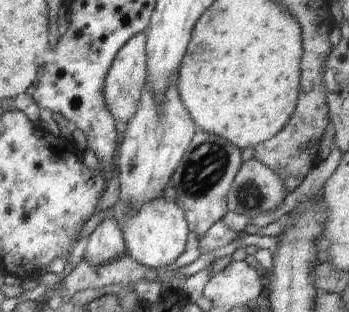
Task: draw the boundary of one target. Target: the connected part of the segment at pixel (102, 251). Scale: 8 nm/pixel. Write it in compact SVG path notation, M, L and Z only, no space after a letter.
M114 218L102 220L88 240L88 248L84 252L86 258L92 266L100 266L106 262L112 262L126 253L126 244L122 235L122 230L118 228Z

